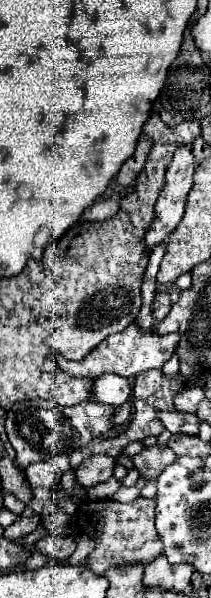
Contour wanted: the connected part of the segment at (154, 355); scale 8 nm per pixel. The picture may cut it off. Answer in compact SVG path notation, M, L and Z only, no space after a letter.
M131 324L127 326L123 332L119 334L113 334L109 336L105 342L101 342L91 354L87 354L81 362L69 362L65 360L63 356L57 356L57 364L63 372L71 374L71 376L89 376L89 378L97 378L105 372L113 372L113 374L119 374L119 376L125 376L125 378L131 378L131 376L137 376L145 370L161 370L165 360L169 360L175 352L179 344L179 336L161 336L157 332L141 332L141 328L137 328L137 324Z

